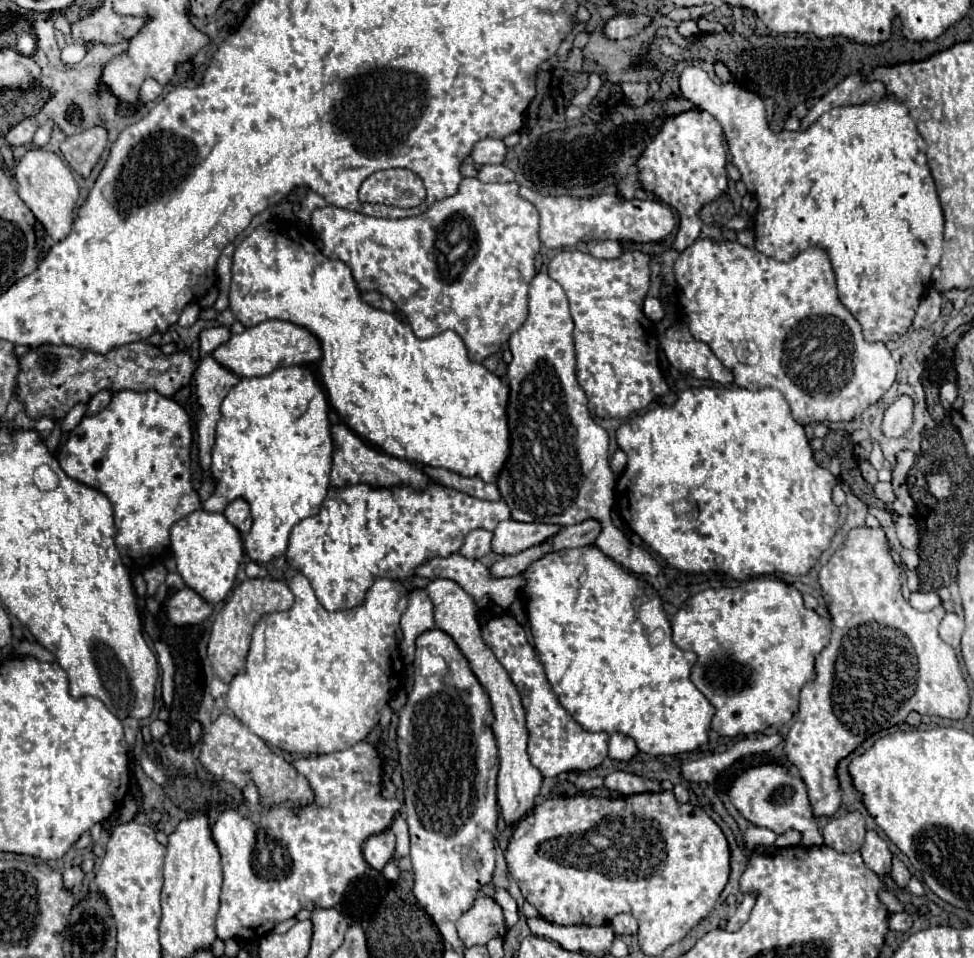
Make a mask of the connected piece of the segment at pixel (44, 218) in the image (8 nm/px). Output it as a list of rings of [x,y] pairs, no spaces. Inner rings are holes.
[[[29,149],[19,161],[15,161],[13,171],[15,171],[17,183],[19,183],[19,197],[33,211],[35,219],[41,221],[47,235],[53,241],[65,239],[67,233],[71,231],[73,209],[75,209],[75,203],[77,203],[77,197],[79,197],[79,185],[73,179],[67,163],[51,151]]]

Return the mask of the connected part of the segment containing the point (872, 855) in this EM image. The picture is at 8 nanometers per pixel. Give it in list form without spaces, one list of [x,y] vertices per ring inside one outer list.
[[[873,829],[867,831],[865,843],[861,847],[861,857],[865,865],[877,875],[887,875],[891,871],[891,851],[885,839],[881,839]]]

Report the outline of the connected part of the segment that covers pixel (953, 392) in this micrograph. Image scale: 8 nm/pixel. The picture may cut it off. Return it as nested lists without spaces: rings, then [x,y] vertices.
[[[945,383],[945,385],[941,387],[941,405],[943,405],[945,409],[949,409],[955,399],[957,399],[957,387],[955,387],[953,383]]]

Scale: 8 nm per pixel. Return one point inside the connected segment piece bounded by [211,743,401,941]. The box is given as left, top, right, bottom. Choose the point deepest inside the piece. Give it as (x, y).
(275, 862)

